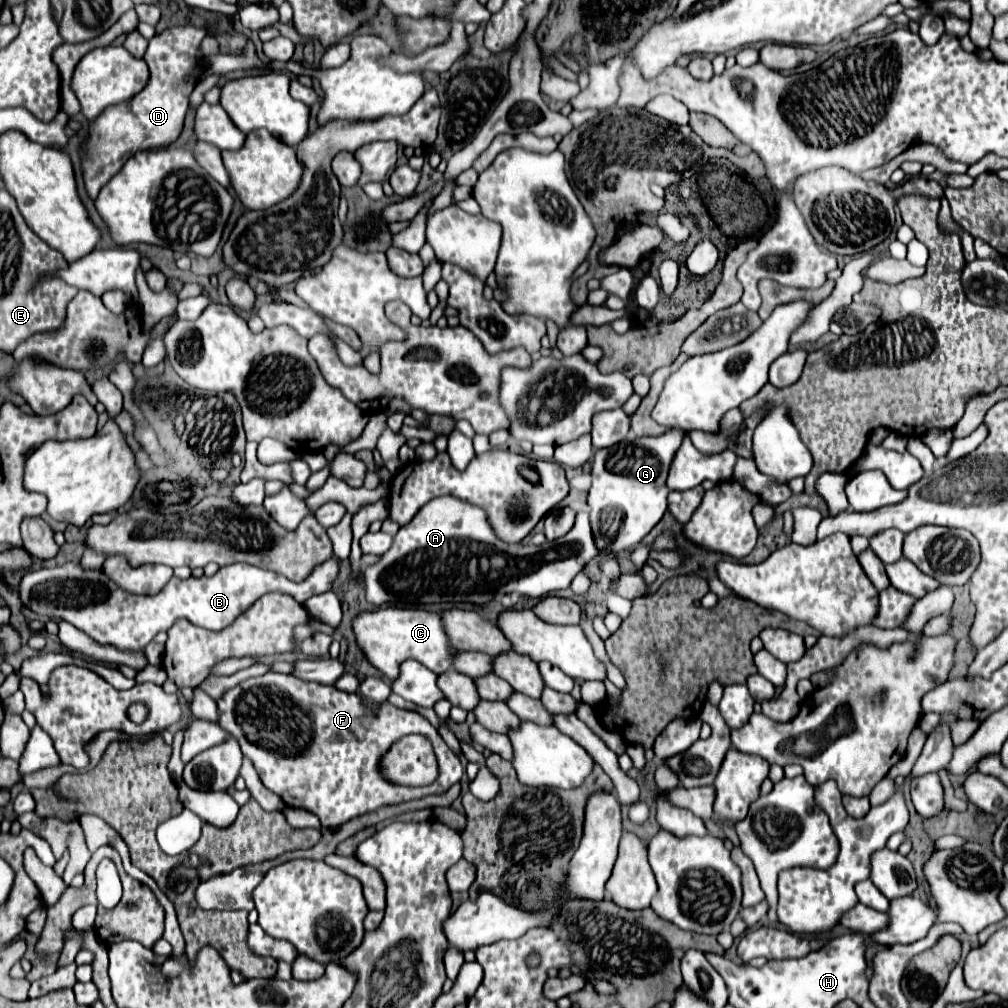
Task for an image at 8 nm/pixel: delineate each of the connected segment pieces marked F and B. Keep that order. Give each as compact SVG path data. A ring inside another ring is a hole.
M266 673L266 675L262 675L262 677L252 677L252 679L242 681L242 683L236 685L234 689L226 691L216 703L218 703L218 725L220 725L224 731L228 731L228 733L238 741L238 745L242 747L242 753L254 763L254 767L256 767L256 771L258 771L260 781L264 783L264 787L270 789L270 791L274 791L276 795L280 795L288 807L306 809L306 811L314 813L314 815L320 819L322 827L336 827L336 825L342 825L342 823L350 821L352 817L370 813L370 811L374 811L374 809L378 809L378 807L382 807L382 805L392 805L392 803L402 803L402 801L410 801L410 799L420 799L420 797L432 795L432 793L444 793L450 785L458 783L462 775L464 775L464 767L462 767L458 755L444 743L444 739L438 735L438 729L432 727L420 713L416 713L416 711L406 711L406 709L398 709L398 707L394 707L394 705L388 703L388 701L376 703L376 709L368 709L368 707L366 707L366 699L364 699L360 693L344 693L344 691L336 689L334 685L310 683L310 681L302 681L302 679L294 677L294 675L284 675L284 673ZM386 753L388 753L388 757L386 757L384 765L386 765L386 777L388 777L388 779L386 779L384 773L382 773L382 759L384 759Z
M332 559L318 565L300 583L288 581L286 577L280 577L272 571L236 563L220 567L212 577L190 577L186 581L172 577L158 595L150 597L126 593L102 569L84 569L80 563L66 563L54 569L28 571L20 581L18 597L22 607L32 611L42 621L68 621L100 645L112 645L120 651L140 653L160 631L168 631L178 619L186 619L192 625L210 631L222 631L266 593L288 593L296 601L304 603L314 595L332 591L334 579L336 561Z

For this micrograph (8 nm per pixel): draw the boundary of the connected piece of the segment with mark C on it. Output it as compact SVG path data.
M386 607L374 613L362 613L352 621L356 641L364 649L368 661L380 669L388 679L400 677L400 663L406 659L416 659L426 665L436 675L446 673L454 663L454 649L444 631L442 617L438 613L428 613L422 609L398 609Z

